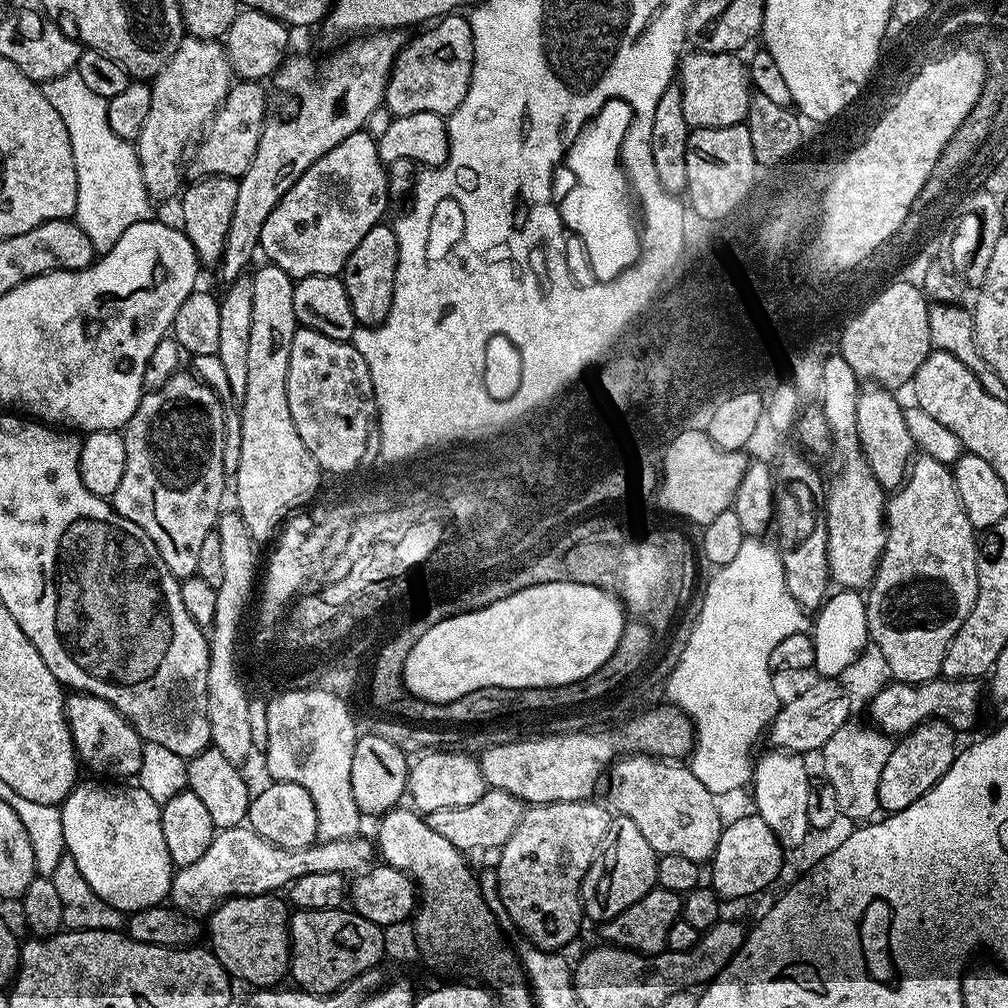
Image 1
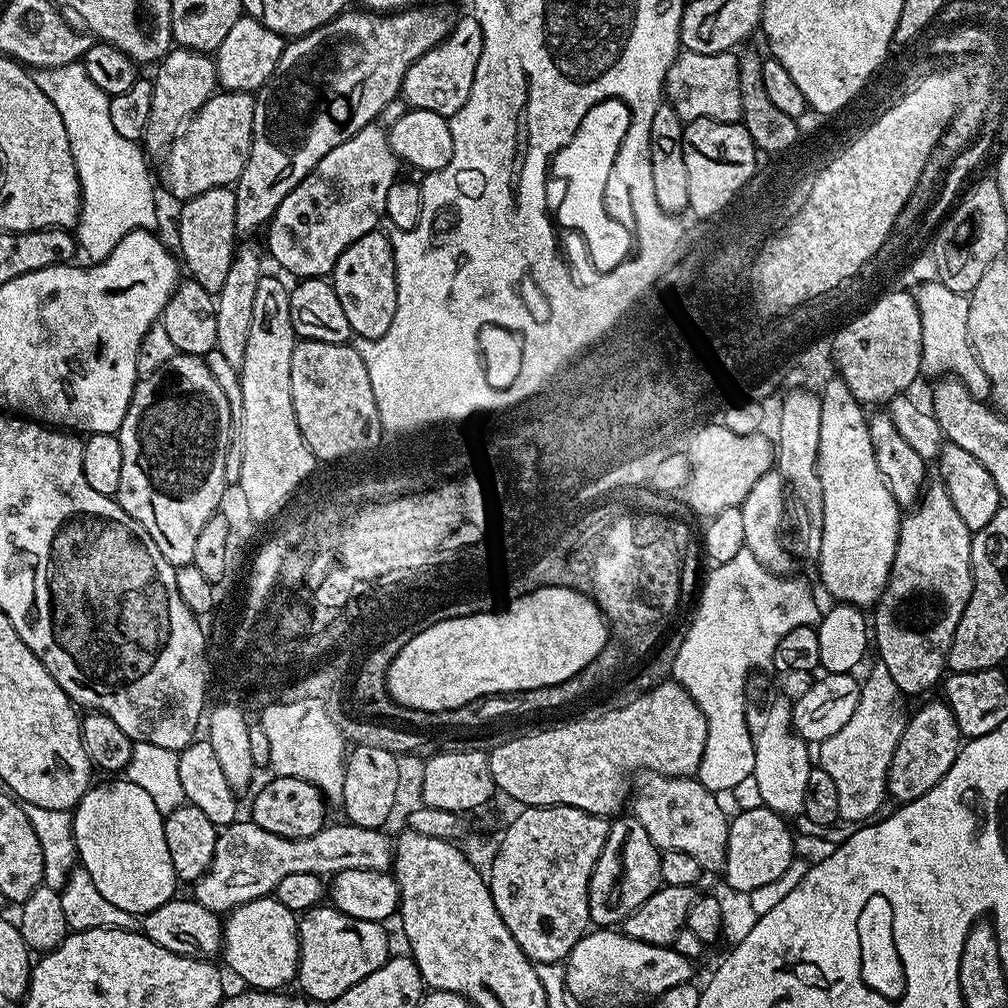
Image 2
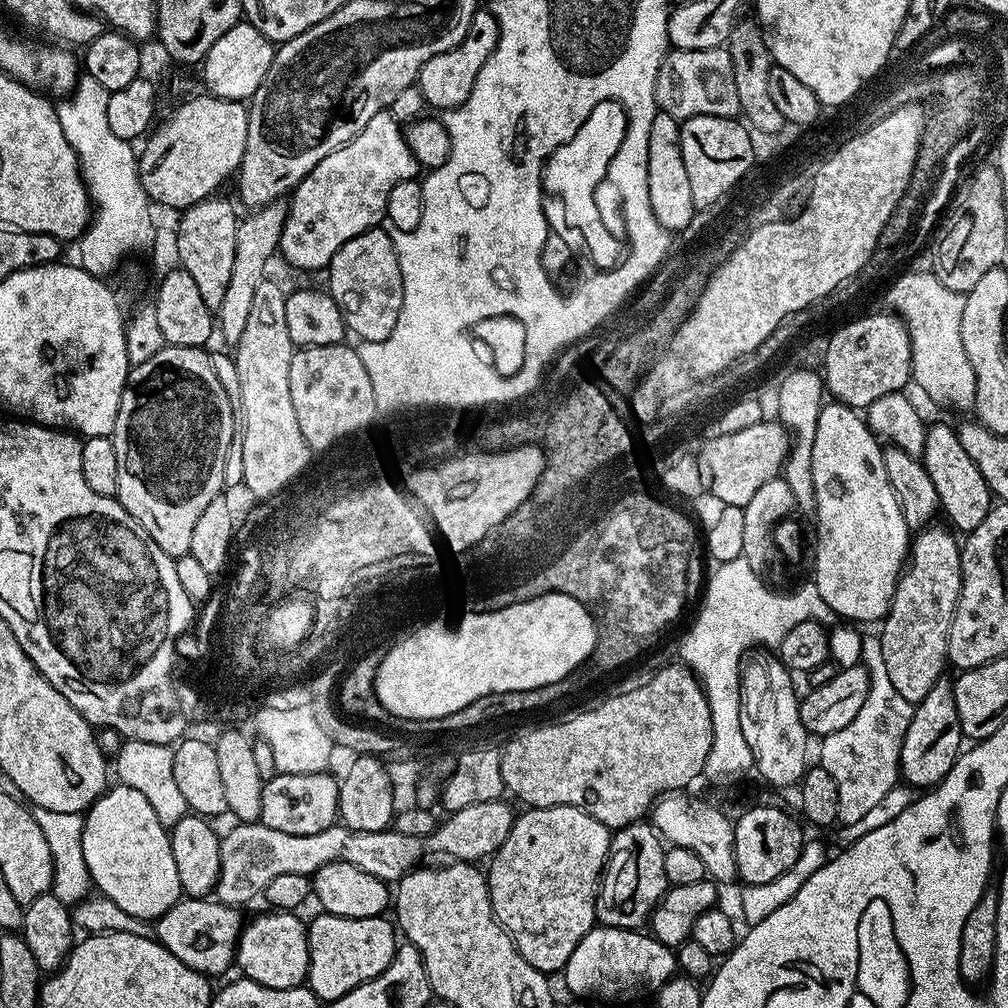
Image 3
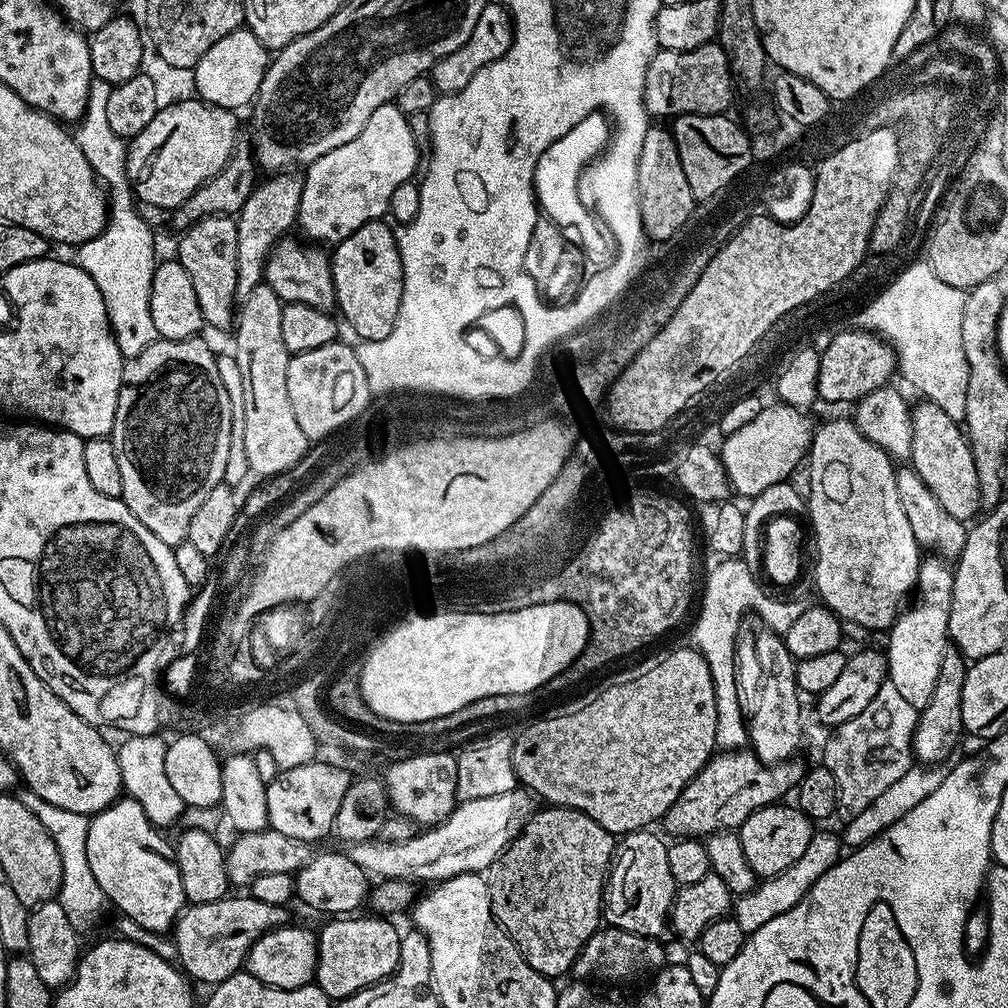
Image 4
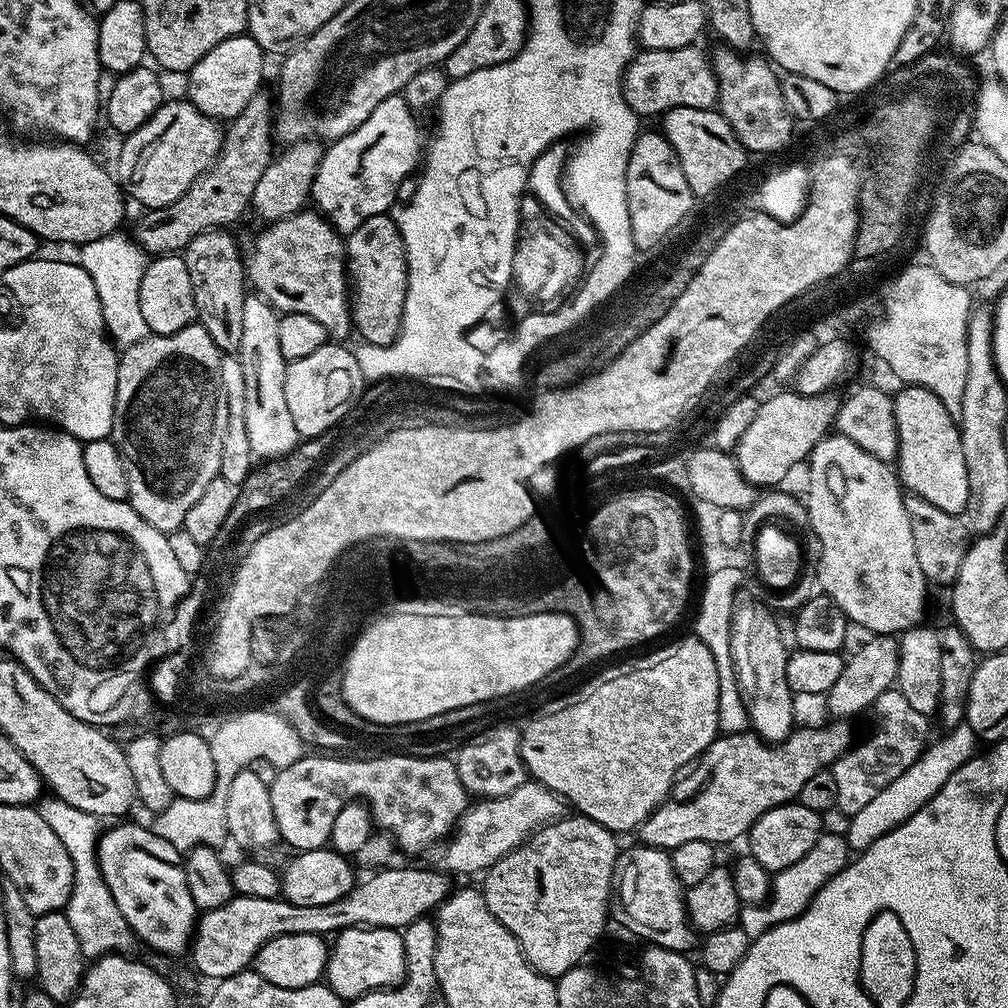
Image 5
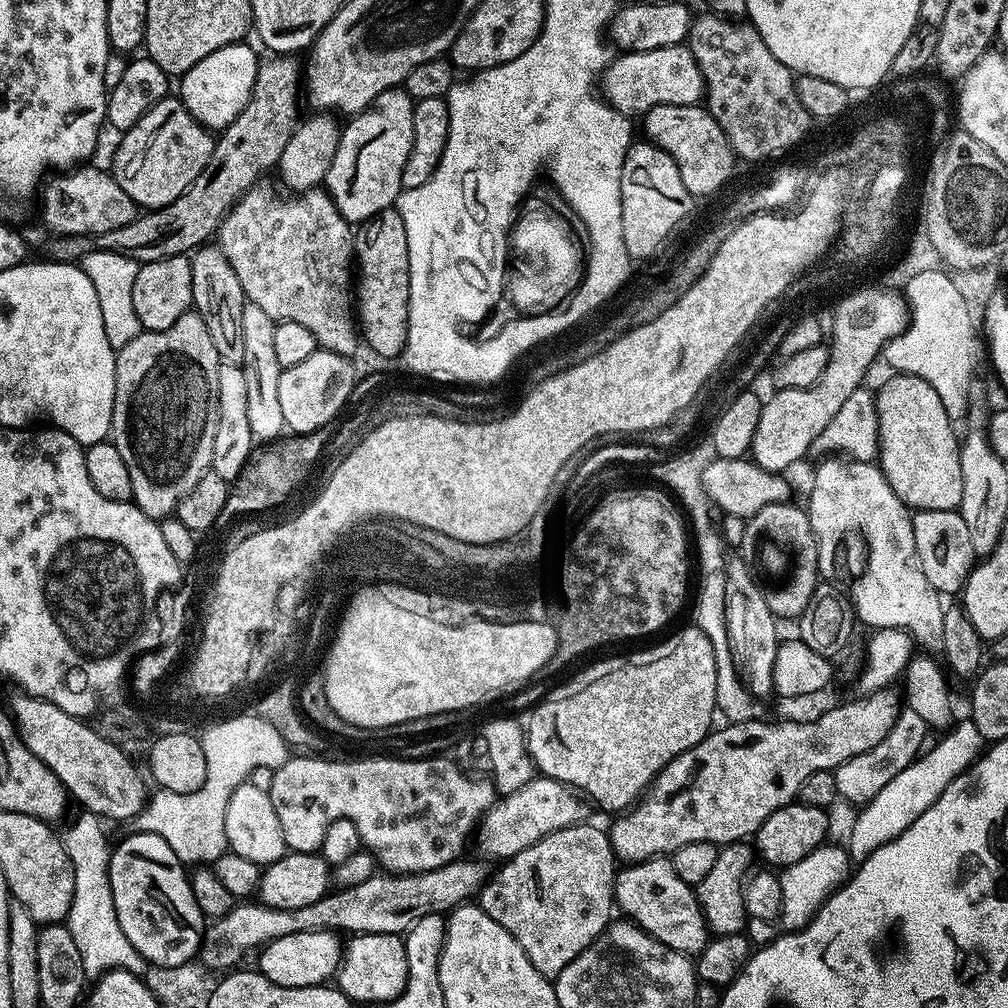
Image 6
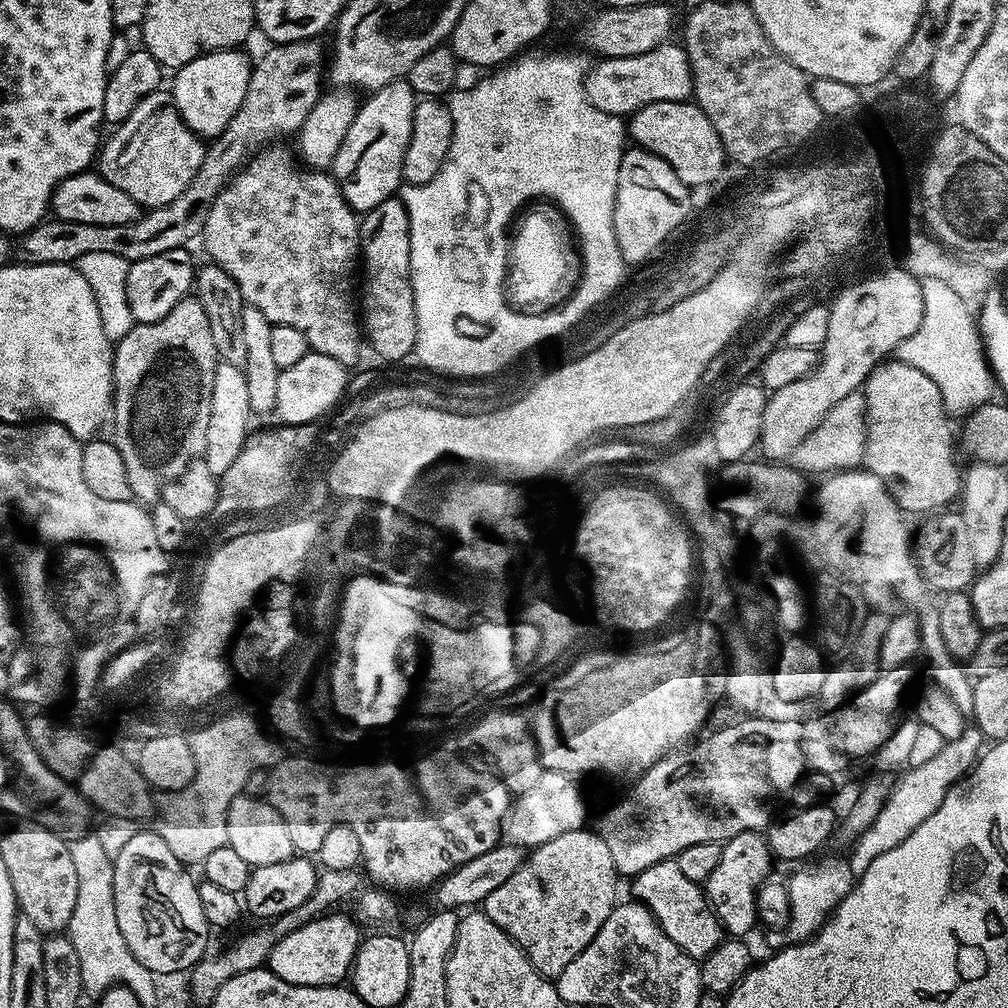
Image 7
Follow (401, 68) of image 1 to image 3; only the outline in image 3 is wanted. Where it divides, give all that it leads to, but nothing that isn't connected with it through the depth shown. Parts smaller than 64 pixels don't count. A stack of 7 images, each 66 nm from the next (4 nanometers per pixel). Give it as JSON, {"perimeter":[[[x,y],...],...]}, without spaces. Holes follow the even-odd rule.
{"perimeter":[[[478,10],[470,22],[470,30],[466,34],[466,38],[462,38],[462,42],[458,46],[454,46],[442,54],[434,54],[434,58],[430,58],[426,66],[422,66],[418,77],[418,87],[425,105],[429,109],[460,108],[462,102],[466,102],[466,98],[478,78],[478,70],[482,70],[486,58],[490,58],[490,54],[494,54],[499,37],[498,22],[492,17],[492,13],[487,10]]]}

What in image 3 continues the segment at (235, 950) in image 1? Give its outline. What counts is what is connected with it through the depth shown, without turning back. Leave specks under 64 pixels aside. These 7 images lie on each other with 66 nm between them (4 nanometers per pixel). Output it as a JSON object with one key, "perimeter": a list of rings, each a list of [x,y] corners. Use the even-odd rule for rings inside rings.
{"perimeter":[[[279,910],[265,911],[265,916],[256,916],[245,923],[240,941],[236,944],[235,967],[241,968],[247,979],[258,982],[262,986],[270,986],[278,990],[299,988],[307,981],[310,966],[310,946],[308,945],[308,929],[305,921],[299,920],[296,912],[282,912]]]}

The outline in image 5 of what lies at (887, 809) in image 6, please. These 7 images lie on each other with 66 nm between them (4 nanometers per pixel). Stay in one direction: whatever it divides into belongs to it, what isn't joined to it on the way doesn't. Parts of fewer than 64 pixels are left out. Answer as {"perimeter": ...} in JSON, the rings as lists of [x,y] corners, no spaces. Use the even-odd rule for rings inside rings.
{"perimeter":[[[966,722],[949,729],[944,735],[946,736],[940,740],[934,740],[923,755],[890,782],[890,785],[886,786],[886,789],[882,790],[865,809],[849,819],[848,832],[846,831],[849,849],[856,852],[864,851],[882,834],[889,833],[911,818],[946,784],[954,770],[960,769],[976,754],[978,738]]]}

